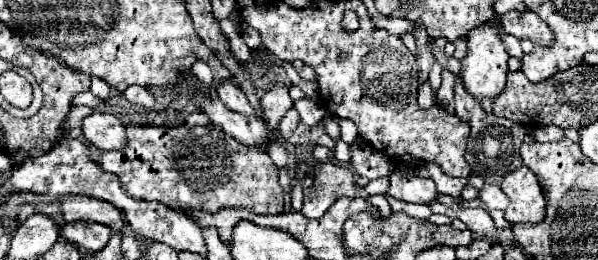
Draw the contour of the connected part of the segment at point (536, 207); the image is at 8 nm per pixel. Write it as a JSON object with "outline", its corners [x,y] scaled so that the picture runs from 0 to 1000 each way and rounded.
{"outline":[[[873,631],[870,646],[846,669],[836,700],[836,723],[853,762],[853,792],[843,808],[846,854],[900,862],[910,846],[910,746],[883,638]]]}

